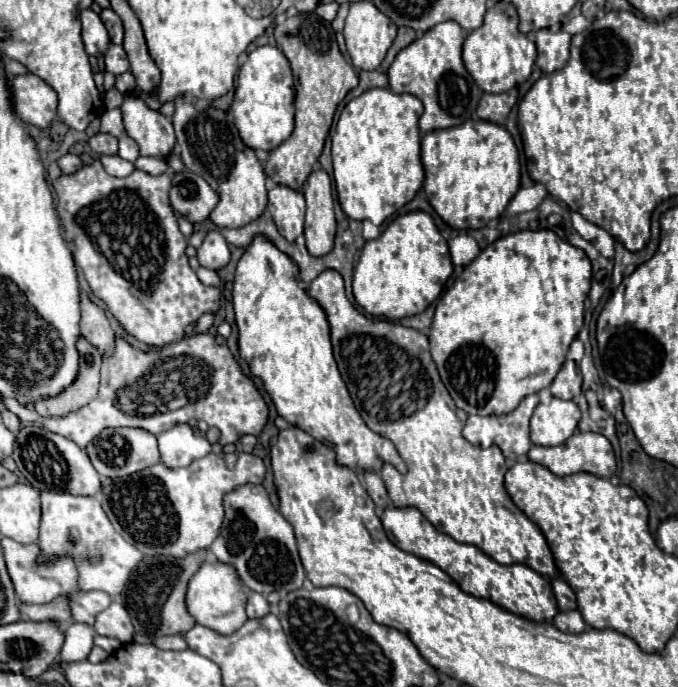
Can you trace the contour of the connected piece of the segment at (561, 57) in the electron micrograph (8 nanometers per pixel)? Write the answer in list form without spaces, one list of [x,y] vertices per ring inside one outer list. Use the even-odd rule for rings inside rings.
[[[548,28],[536,32],[536,48],[538,48],[538,58],[536,64],[540,66],[542,72],[554,72],[566,66],[568,62],[568,48],[570,48],[570,34],[560,30],[560,32],[550,32]]]

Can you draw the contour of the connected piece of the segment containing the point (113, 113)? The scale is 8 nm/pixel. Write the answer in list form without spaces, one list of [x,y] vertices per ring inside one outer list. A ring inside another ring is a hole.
[[[114,108],[108,110],[102,116],[102,124],[100,124],[100,132],[108,132],[112,136],[120,136],[124,132],[124,122],[122,122],[122,110]]]

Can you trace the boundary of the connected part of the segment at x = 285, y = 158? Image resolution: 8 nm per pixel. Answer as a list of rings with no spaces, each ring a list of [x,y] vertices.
[[[296,14],[292,18],[286,18],[284,24],[274,26],[274,38],[294,72],[296,126],[292,136],[270,152],[264,170],[276,184],[300,188],[314,170],[314,164],[318,162],[318,156],[322,152],[338,104],[352,88],[358,86],[358,76],[352,64],[346,62],[346,58],[342,56],[332,26],[328,30],[328,24],[320,22],[316,14]]]

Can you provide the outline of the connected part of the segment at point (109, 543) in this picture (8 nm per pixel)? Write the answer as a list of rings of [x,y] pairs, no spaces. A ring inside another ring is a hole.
[[[42,492],[42,522],[38,544],[42,548],[42,560],[54,556],[72,556],[76,560],[82,590],[104,590],[110,592],[110,596],[122,592],[130,572],[142,560],[140,550],[116,534],[96,496]],[[96,554],[102,554],[102,560],[92,564],[90,556]]]

